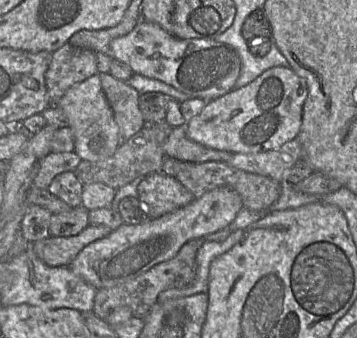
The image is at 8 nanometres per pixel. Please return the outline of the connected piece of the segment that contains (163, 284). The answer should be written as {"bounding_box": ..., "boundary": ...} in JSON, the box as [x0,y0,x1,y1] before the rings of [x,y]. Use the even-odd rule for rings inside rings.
{"bounding_box":[92,238,205,321],"boundary":[[[205,238],[189,240],[180,248],[176,256],[153,266],[136,278],[114,287],[97,289],[92,312],[106,321],[111,311],[116,307],[127,306],[131,309],[133,317],[146,317],[157,303],[161,292],[170,288],[184,288],[194,282],[197,273],[196,255],[205,241]]]}

